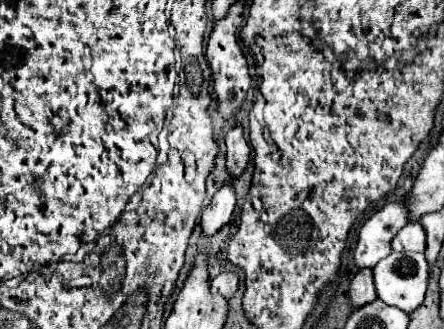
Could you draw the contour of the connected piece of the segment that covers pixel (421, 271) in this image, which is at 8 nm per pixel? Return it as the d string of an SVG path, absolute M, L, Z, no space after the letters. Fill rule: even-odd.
M391 253L373 267L377 297L407 313L423 303L427 261L423 253Z

